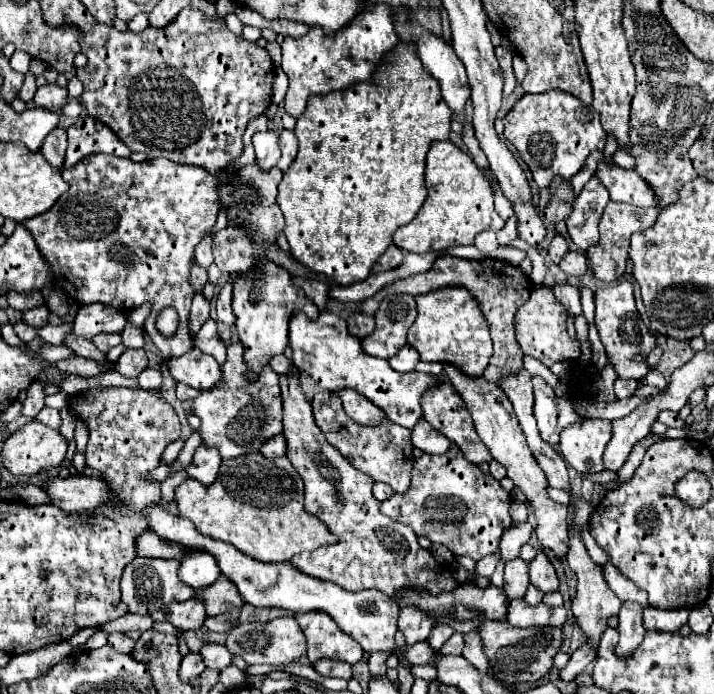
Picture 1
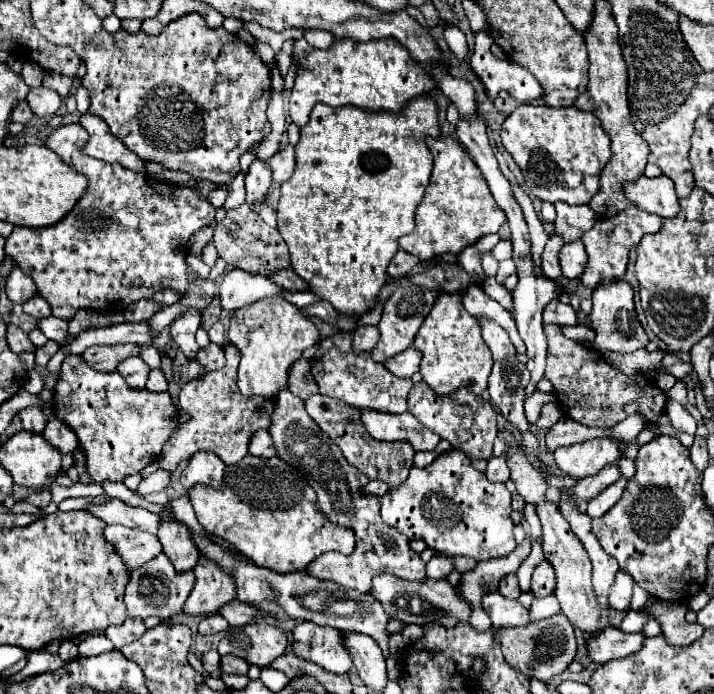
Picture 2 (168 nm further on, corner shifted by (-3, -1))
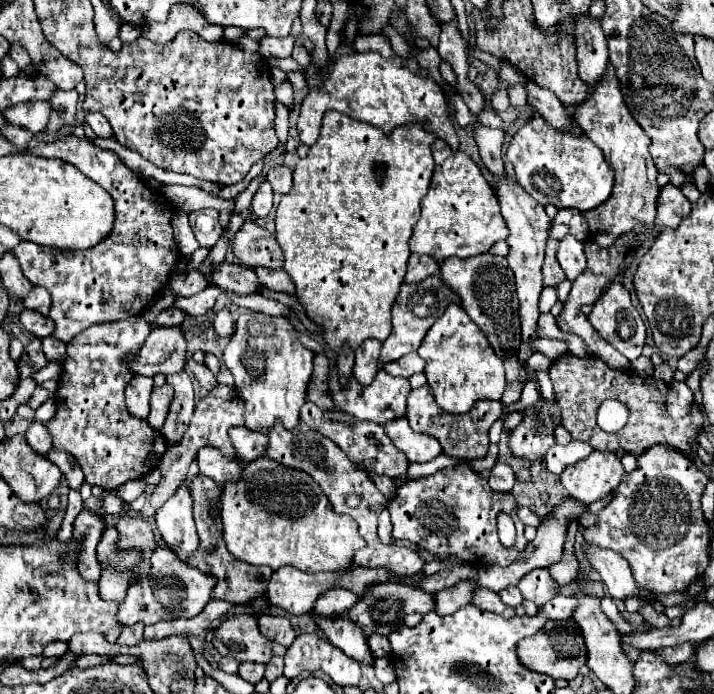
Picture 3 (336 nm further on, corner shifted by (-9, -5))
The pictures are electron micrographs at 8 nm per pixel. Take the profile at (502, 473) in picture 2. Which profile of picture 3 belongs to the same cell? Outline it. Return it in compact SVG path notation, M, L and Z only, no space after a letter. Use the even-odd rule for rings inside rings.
M495 463L489 477L489 485L493 487L493 491L511 491L513 483L515 483L513 469L505 463Z

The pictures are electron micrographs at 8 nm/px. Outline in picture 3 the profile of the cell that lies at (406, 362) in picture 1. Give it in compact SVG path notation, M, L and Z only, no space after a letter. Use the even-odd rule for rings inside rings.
M411 353L411 355L403 355L403 359L397 359L395 363L385 363L383 371L387 371L393 377L411 377L415 373L421 373L423 367L425 361L417 353Z

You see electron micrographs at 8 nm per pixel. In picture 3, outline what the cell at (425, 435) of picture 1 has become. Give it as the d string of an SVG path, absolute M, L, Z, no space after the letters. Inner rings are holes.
M405 417L395 419L385 425L385 431L393 445L401 449L407 459L413 463L427 463L441 455L441 447L437 439L431 439L431 435L419 435L417 431L411 431L409 423Z

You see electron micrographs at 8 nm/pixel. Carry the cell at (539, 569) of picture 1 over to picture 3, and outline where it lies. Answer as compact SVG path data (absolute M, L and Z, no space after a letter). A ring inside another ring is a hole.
M535 569L519 581L519 591L521 591L523 599L533 601L537 607L543 607L543 603L553 599L557 595L557 589L559 587L551 579L547 569Z

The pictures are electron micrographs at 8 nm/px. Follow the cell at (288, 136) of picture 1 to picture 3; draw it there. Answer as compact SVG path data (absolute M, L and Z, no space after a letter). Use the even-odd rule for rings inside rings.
M277 167L277 169L271 169L267 173L267 181L271 183L273 191L275 193L287 193L291 189L291 177L293 177L293 171L289 167Z

